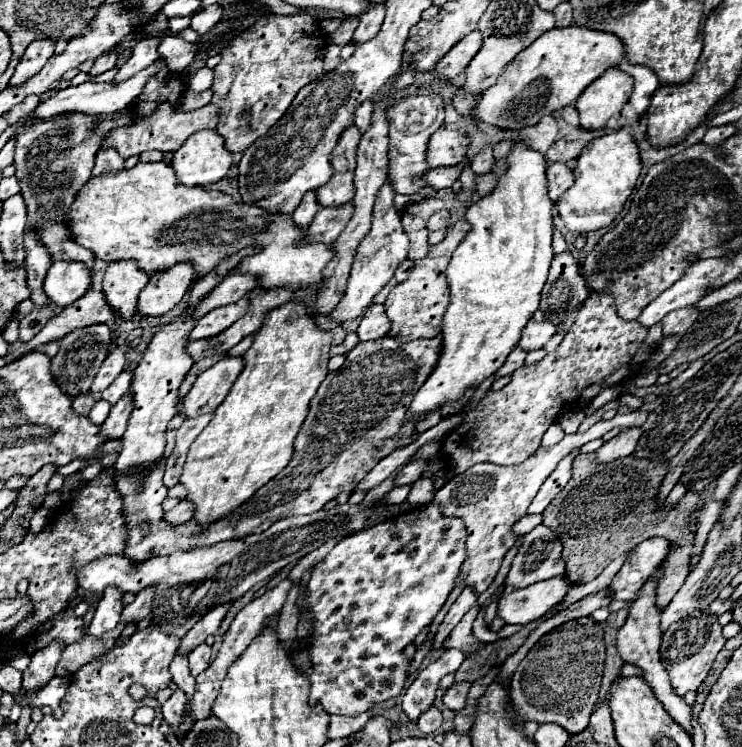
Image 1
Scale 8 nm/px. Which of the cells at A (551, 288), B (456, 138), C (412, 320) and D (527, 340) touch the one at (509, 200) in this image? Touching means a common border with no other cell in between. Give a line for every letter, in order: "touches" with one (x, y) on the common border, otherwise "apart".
A: touches (545, 281)
B: apart
C: touches (446, 270)
D: touches (521, 331)

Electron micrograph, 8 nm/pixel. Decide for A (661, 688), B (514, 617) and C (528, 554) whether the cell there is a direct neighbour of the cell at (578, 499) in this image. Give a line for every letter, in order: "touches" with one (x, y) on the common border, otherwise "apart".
A: touches (656, 589)
B: touches (568, 580)
C: touches (564, 563)

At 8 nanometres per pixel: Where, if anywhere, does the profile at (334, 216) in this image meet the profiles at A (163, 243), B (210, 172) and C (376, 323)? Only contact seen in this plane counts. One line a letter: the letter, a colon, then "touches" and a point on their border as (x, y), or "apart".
A: touches (319, 242)
B: apart
C: apart

